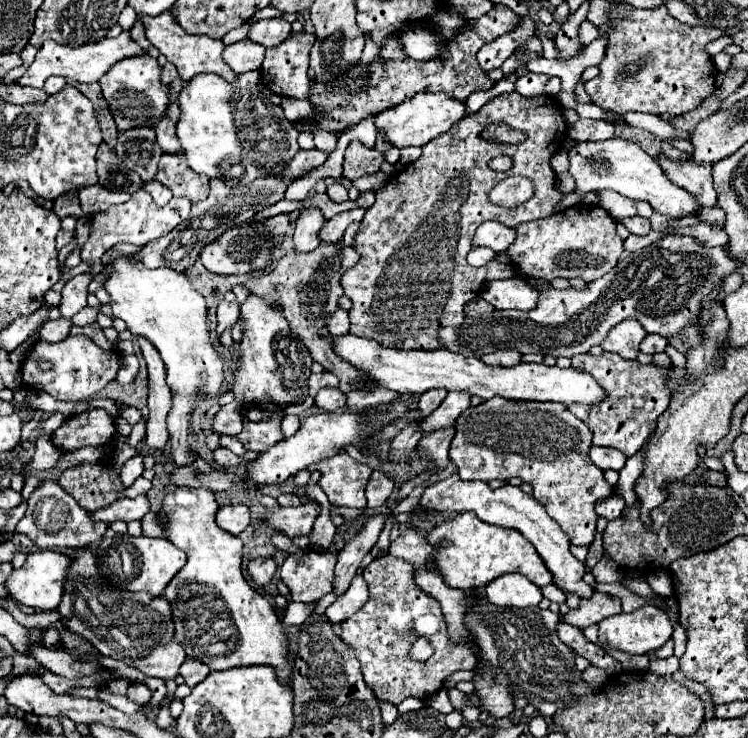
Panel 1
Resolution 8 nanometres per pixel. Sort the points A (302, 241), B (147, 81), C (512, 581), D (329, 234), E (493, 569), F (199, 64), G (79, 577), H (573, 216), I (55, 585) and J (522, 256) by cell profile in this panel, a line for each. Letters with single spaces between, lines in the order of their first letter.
A
B
C
D
E
F
G
H J
I

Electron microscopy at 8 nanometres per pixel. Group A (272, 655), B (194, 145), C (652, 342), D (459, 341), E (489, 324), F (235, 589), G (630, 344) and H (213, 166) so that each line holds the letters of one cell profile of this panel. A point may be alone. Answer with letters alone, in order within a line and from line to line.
A F
B H
C
D E
G

